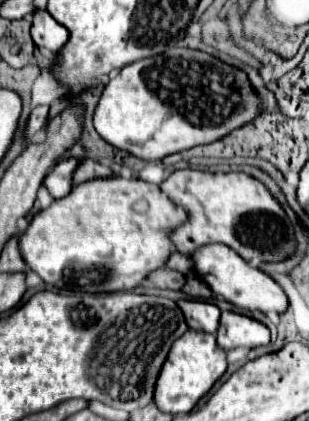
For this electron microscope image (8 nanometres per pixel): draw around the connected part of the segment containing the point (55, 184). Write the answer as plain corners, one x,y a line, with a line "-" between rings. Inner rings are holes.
67,158
67,160
61,160
47,176
45,176
45,188
49,190
49,194
53,198
63,198
71,192
71,178
73,178
73,172
75,168
79,166
81,158

